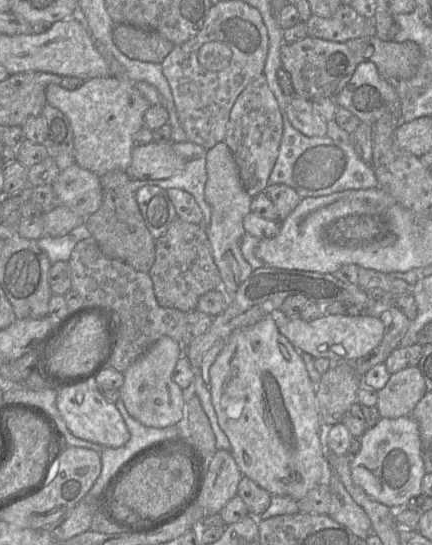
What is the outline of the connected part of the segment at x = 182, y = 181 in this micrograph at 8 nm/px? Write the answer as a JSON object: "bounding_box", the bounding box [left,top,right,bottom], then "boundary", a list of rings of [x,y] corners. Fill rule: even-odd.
{"bounding_box":[131,157,211,228],"boundary":[[[202,157],[186,162],[185,167],[177,174],[161,180],[132,180],[131,188],[134,192],[145,185],[154,185],[165,190],[176,188],[190,193],[196,200],[203,214],[202,225],[207,228],[211,220],[211,207],[205,199],[205,185],[207,181],[206,158]]]}

